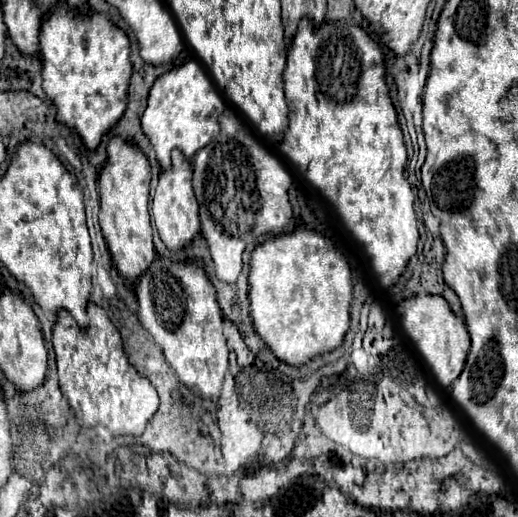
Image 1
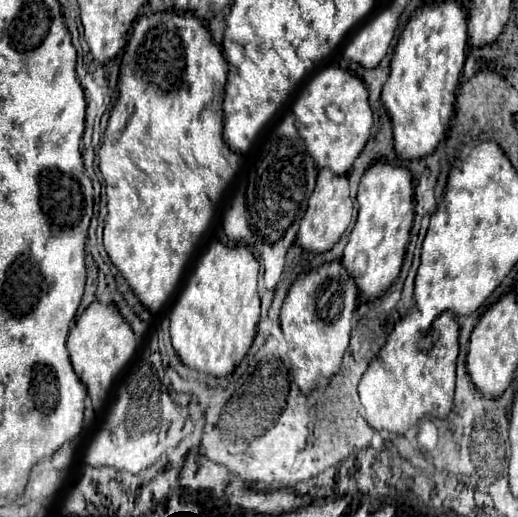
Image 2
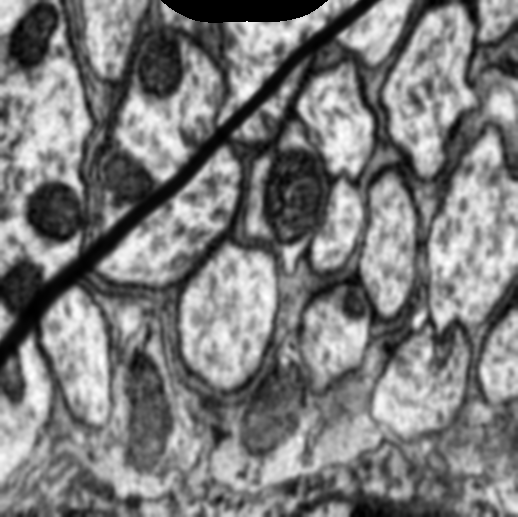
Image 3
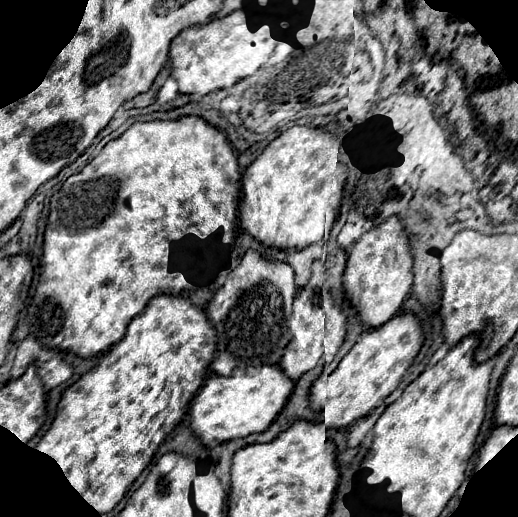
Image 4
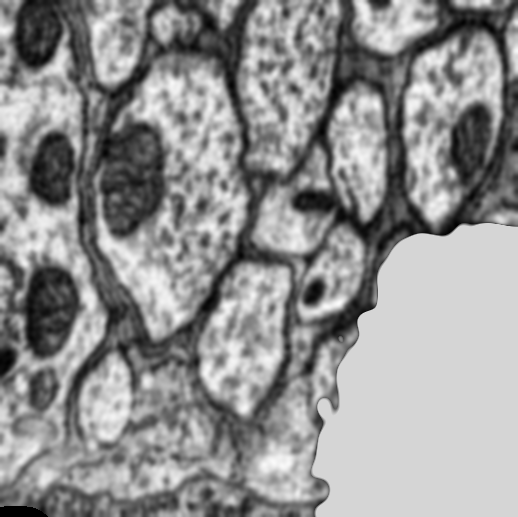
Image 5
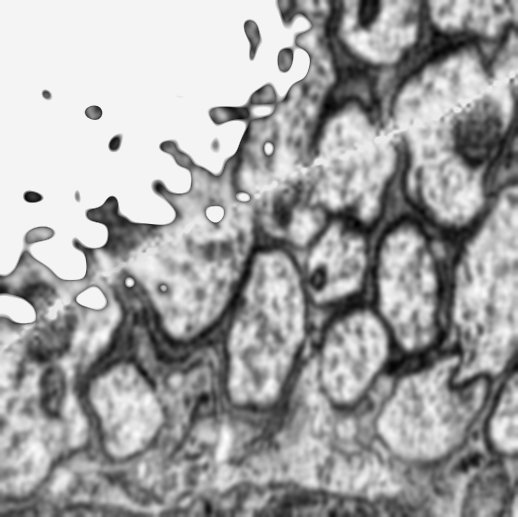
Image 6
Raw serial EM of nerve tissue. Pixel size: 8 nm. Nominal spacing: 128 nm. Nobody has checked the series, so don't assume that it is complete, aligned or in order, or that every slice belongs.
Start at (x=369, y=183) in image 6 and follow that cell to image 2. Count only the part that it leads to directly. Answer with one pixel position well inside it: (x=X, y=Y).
(x=332, y=103)

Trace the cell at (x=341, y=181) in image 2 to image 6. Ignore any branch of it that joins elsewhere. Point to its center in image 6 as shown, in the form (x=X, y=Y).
(x=334, y=270)

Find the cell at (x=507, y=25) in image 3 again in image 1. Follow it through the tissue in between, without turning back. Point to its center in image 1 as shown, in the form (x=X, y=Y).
(x=21, y=18)

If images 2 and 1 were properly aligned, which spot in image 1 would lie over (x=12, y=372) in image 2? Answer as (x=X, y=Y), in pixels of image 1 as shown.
(x=514, y=374)

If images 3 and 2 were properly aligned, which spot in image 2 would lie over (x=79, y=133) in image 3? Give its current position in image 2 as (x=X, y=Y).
(x=81, y=122)

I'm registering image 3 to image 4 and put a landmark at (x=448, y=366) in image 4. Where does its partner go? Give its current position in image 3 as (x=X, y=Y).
(x=441, y=314)

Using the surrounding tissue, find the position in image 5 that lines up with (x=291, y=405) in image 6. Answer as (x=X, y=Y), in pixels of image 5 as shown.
(x=276, y=426)

